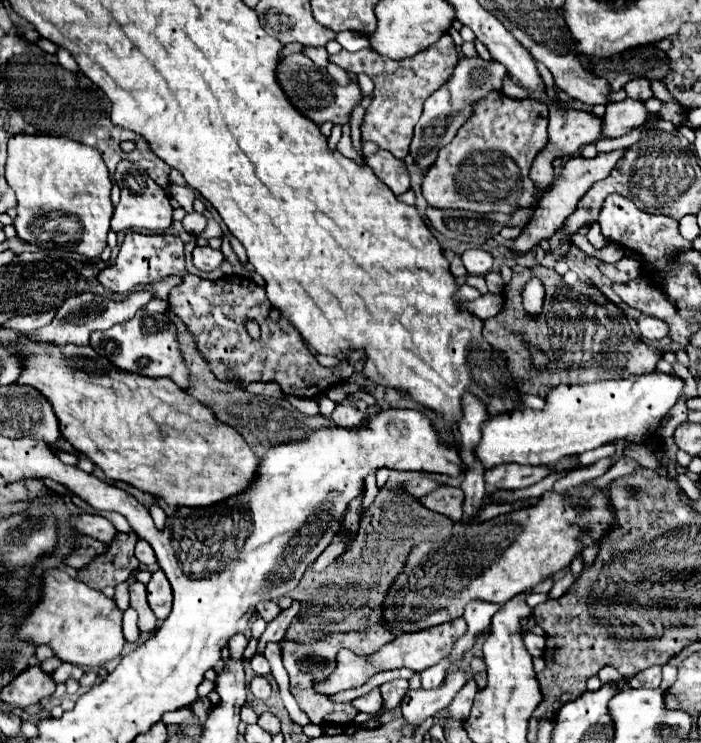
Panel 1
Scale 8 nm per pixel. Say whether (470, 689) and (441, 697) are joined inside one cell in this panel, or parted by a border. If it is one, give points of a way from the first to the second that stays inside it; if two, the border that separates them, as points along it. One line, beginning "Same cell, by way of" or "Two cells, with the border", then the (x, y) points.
Two cells, with the border (433, 717), (438, 712), (446, 709), (448, 704), (452, 703), (454, 696), (464, 687), (464, 684), (472, 678)

